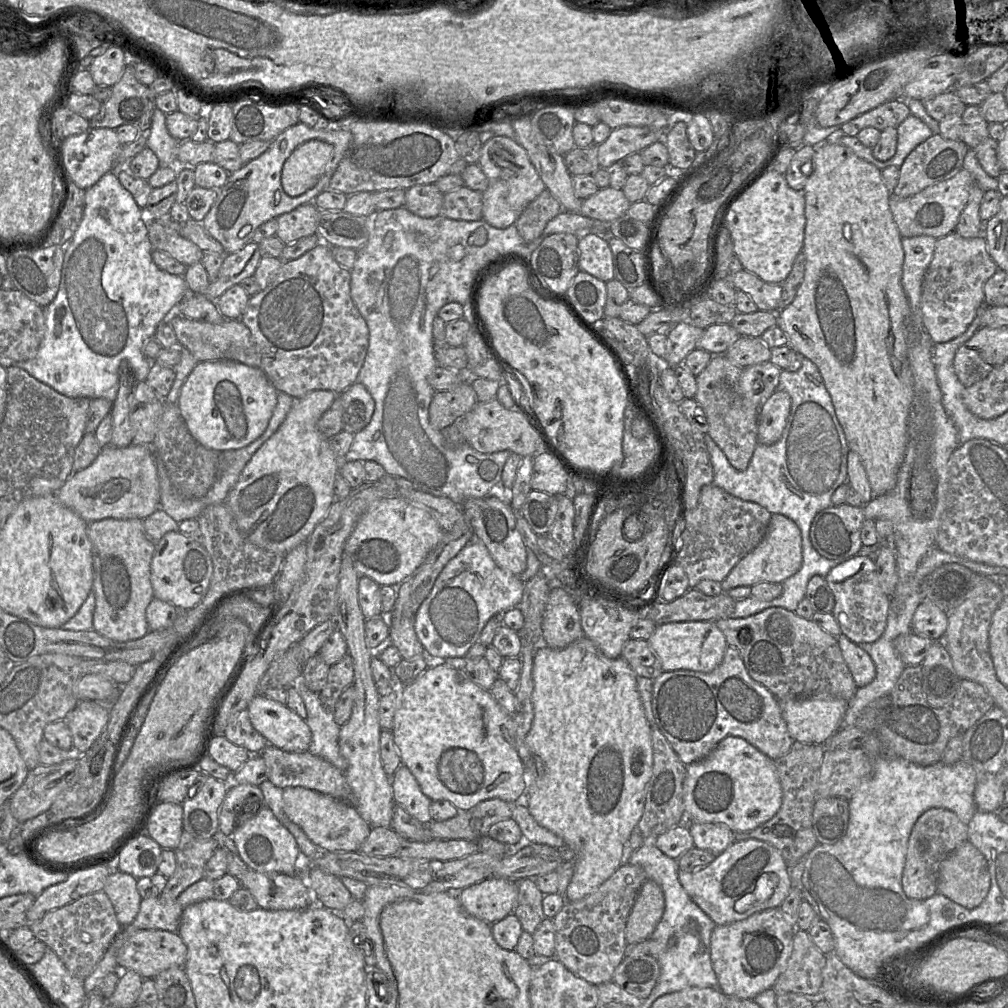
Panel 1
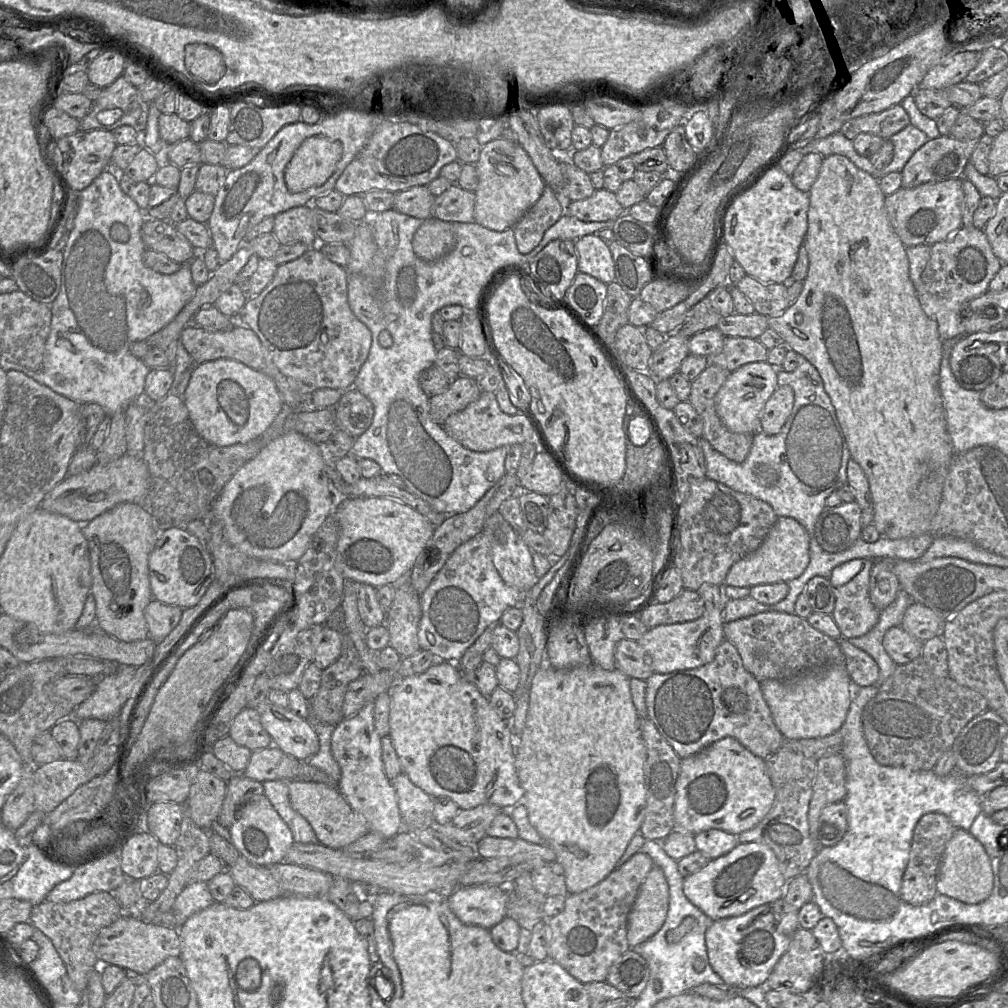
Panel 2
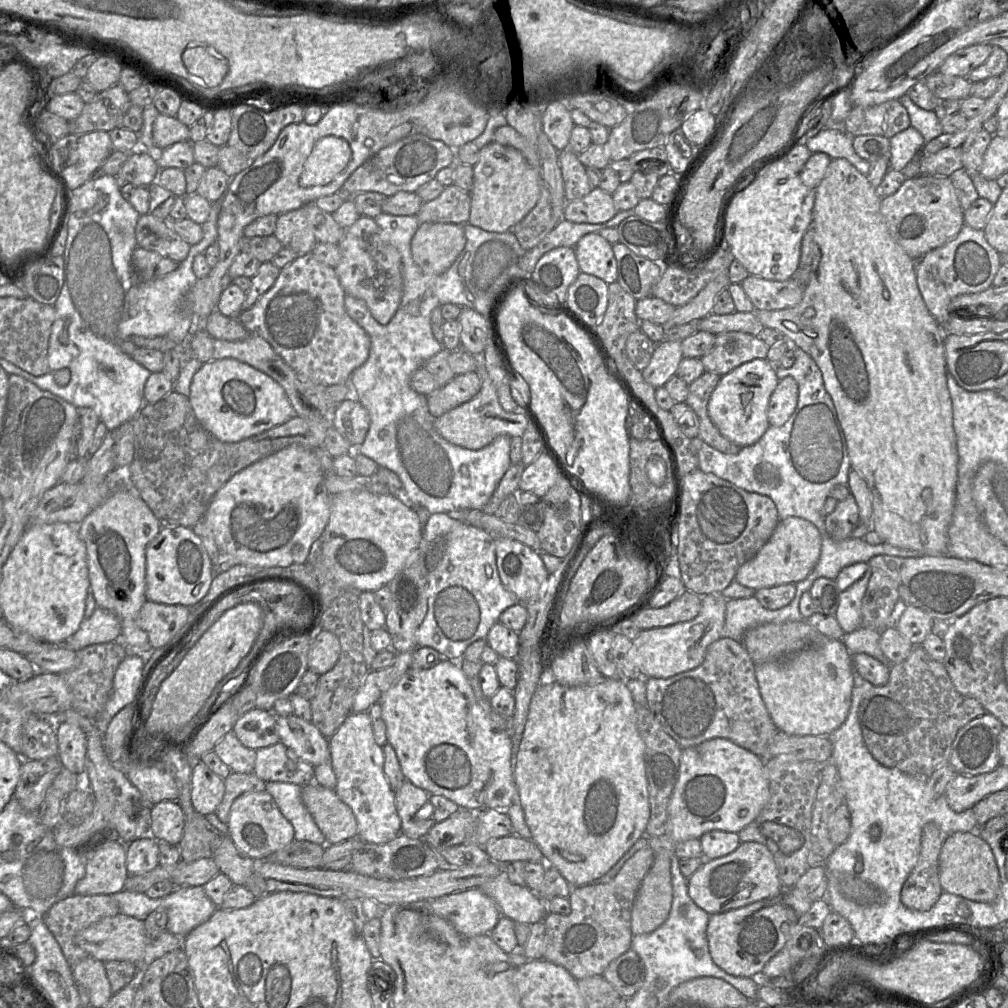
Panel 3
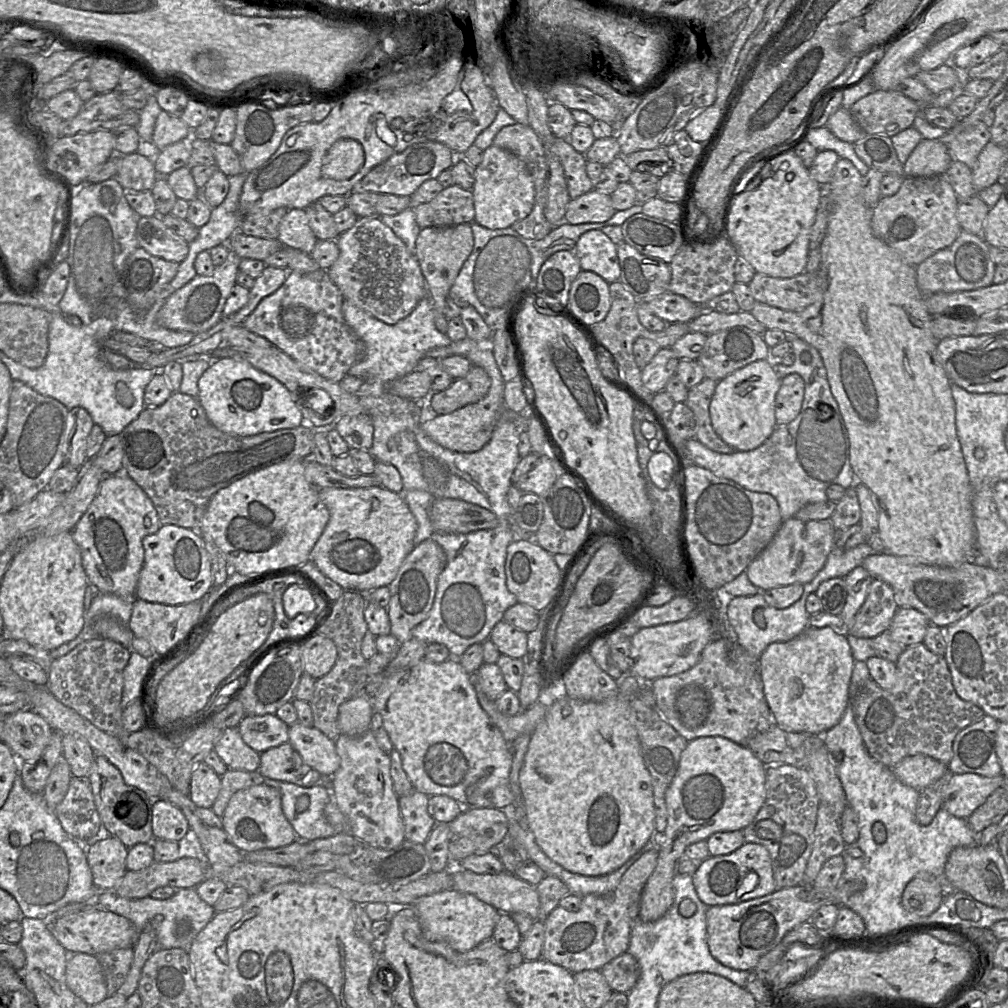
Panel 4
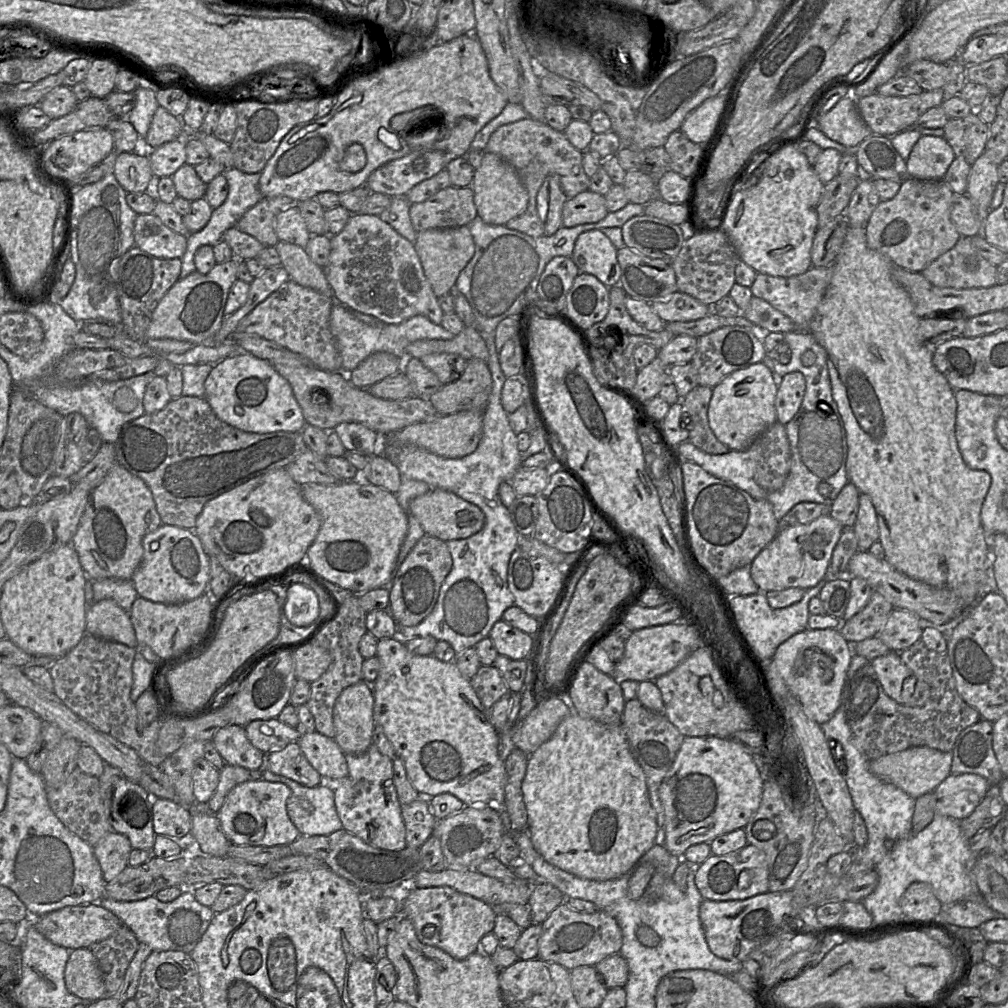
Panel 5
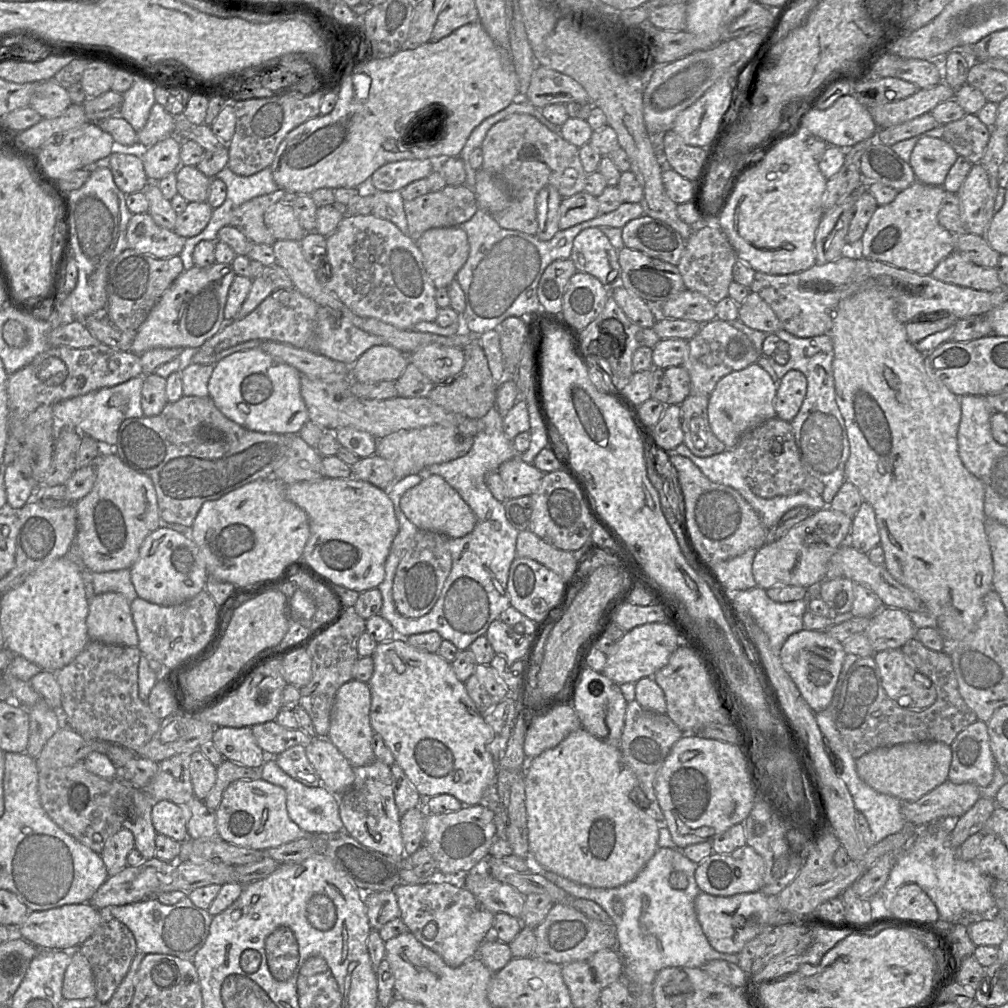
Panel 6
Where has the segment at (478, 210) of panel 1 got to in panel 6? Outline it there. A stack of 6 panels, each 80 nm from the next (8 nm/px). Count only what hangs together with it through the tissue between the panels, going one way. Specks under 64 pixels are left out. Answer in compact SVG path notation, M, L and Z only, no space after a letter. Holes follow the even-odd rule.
M465 185L445 186L442 190L429 192L411 201L404 202L404 211L409 229L409 237L417 241L425 231L432 228L459 227L470 220L478 210L475 193Z

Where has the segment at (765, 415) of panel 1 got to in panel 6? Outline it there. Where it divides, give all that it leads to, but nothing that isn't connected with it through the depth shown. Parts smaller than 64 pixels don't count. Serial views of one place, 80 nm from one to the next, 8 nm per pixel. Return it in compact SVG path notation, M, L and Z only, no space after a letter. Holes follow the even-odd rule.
M799 370L788 371L779 381L774 409L776 417L790 422L798 413L806 395L807 379Z

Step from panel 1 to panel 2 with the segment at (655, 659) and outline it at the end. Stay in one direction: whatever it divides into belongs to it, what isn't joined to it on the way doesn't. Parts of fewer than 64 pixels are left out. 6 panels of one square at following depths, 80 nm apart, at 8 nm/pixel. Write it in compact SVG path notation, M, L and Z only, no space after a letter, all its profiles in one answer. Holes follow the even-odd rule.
M621 639L615 646L616 669L629 678L647 680L654 674L651 658L637 641Z

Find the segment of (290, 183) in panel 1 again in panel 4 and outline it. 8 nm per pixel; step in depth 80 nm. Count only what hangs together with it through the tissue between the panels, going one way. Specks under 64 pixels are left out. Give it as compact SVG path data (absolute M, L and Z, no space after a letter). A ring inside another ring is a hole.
M339 139L327 151L321 173L325 178L346 180L360 170L364 161L364 149L358 141Z

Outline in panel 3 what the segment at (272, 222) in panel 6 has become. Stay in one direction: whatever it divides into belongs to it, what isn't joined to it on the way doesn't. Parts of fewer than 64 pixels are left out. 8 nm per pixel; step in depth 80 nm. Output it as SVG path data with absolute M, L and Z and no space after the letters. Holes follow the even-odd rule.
M305 208L277 216L274 235L283 247L294 250L298 255L312 253L318 241L309 226Z

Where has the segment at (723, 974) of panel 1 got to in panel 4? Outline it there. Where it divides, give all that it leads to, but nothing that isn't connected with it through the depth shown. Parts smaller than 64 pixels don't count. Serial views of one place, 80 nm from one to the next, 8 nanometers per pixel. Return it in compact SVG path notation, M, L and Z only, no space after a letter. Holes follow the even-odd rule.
M841 877L841 882L834 888L830 888L830 889L827 889L827 888L814 888L813 885L798 885L798 886L795 886L795 887L788 887L788 888L783 888L783 889L777 889L776 891L774 891L773 893L769 894L769 895L766 895L766 896L763 896L763 897L760 897L760 898L755 898L755 899L752 899L752 900L748 900L748 901L745 901L745 902L741 902L739 904L730 904L730 905L721 905L721 906L710 906L706 912L706 919L707 919L707 942L708 942L708 946L709 946L709 950L710 950L710 953L711 955L713 956L713 958L715 960L717 960L719 963L721 963L722 965L728 967L728 968L731 968L731 969L734 969L734 970L739 970L739 971L753 971L753 969L755 968L755 966L757 965L758 961L760 960L760 958L762 956L764 956L765 954L767 954L768 952L770 952L771 950L773 950L781 941L782 939L784 938L784 936L790 932L792 929L794 929L796 926L804 923L804 922L807 922L807 921L810 921L811 920L811 917L812 915L822 906L824 905L836 905L836 906L845 906L845 901L854 893L856 893L857 891L861 890L863 888L863 884L861 882L842 882L842 877Z

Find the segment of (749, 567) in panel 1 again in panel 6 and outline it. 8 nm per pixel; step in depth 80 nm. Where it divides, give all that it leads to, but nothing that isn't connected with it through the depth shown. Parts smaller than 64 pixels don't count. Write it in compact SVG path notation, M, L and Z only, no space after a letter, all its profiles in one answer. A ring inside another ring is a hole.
M825 507L813 512L806 520L793 526L780 539L757 550L752 573L758 587L769 589L775 585L793 585L808 588L822 582L833 553L847 542L852 520L842 512Z

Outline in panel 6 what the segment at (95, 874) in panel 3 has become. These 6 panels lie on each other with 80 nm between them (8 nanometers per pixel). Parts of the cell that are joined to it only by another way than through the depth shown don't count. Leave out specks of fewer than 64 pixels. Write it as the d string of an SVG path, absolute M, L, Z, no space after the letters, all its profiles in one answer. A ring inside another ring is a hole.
M125 828L111 836L100 856L107 868L108 874L115 875L127 866L127 857L135 847L133 833Z

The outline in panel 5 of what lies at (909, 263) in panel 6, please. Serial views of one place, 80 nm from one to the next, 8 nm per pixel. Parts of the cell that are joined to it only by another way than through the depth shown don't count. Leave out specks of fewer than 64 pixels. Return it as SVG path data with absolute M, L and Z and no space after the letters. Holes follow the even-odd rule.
M910 178L900 184L898 193L890 200L880 201L866 225L869 248L887 256L897 266L911 272L922 272L935 259L955 246L961 237L950 218L953 191L947 182L922 181Z

